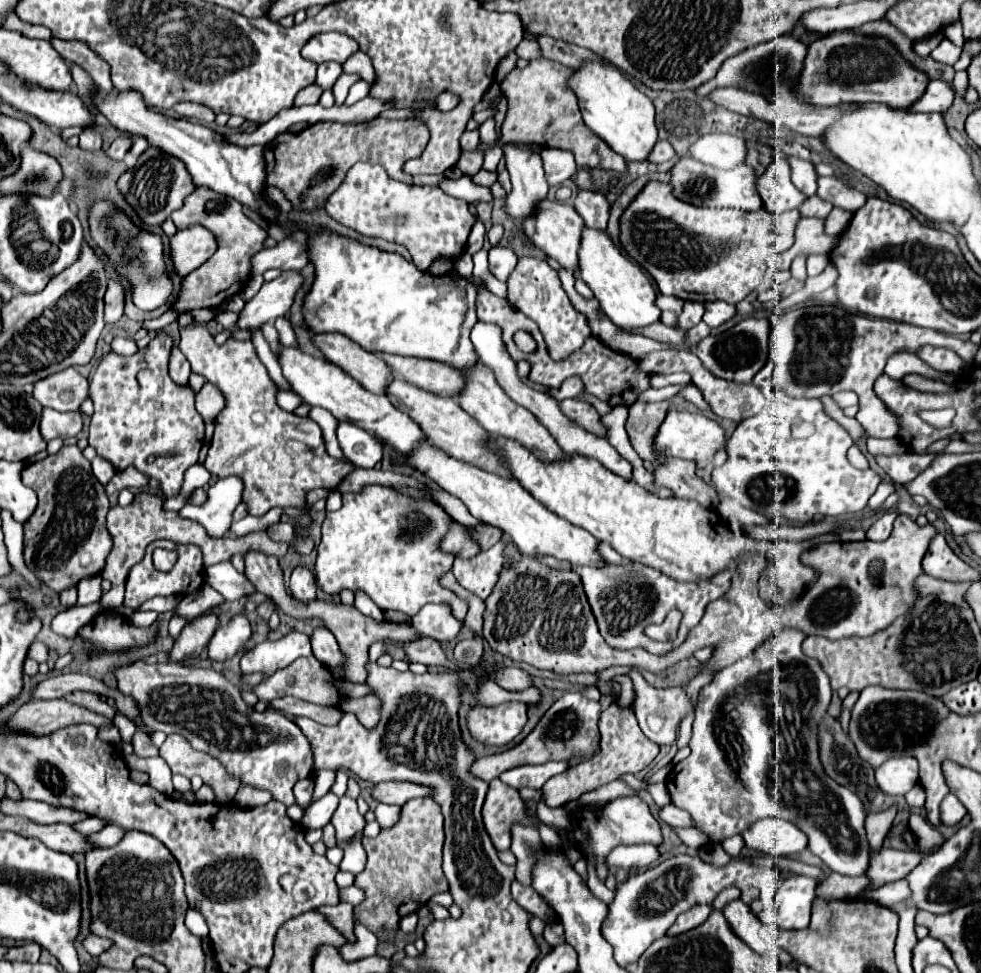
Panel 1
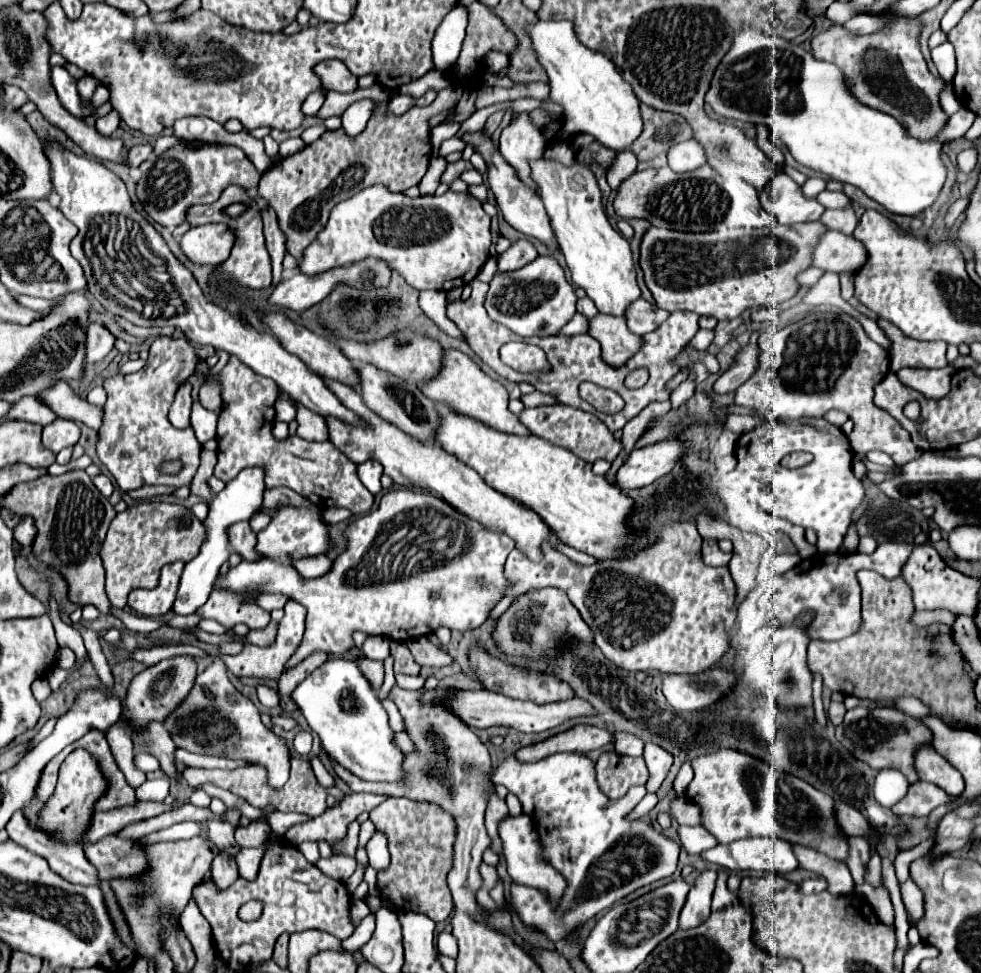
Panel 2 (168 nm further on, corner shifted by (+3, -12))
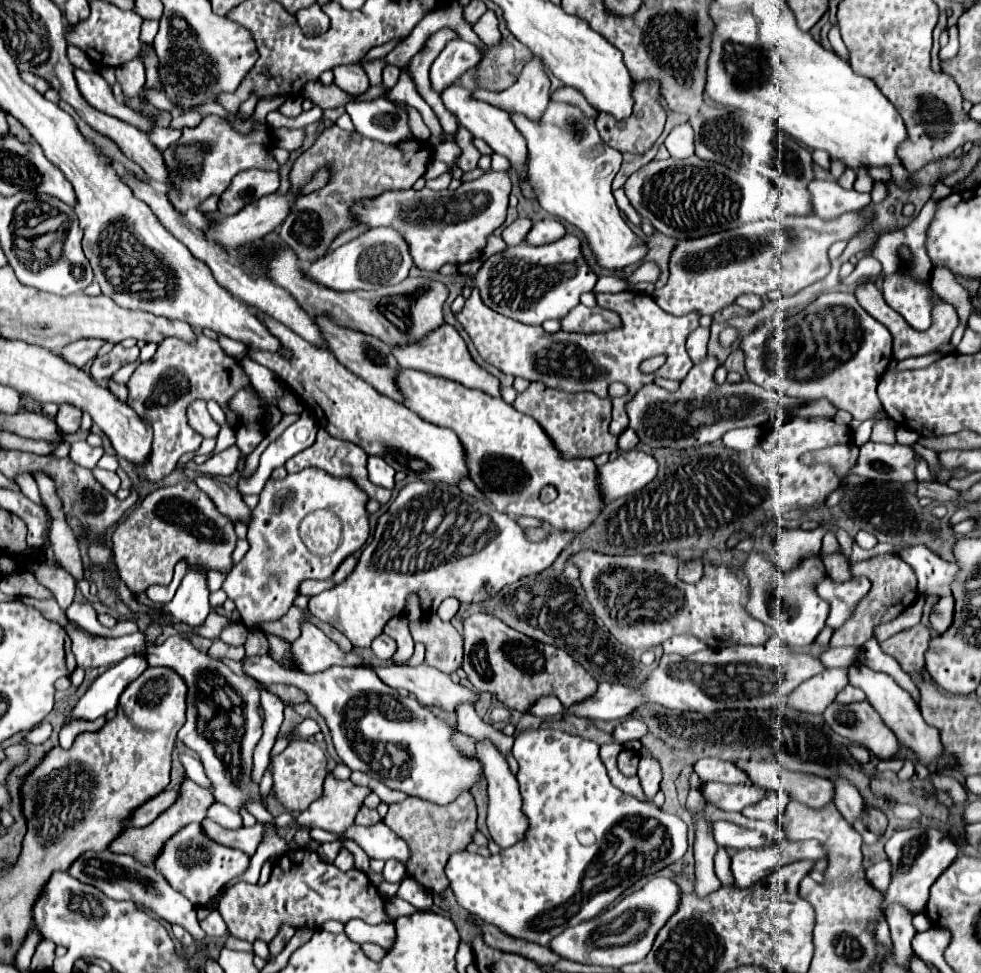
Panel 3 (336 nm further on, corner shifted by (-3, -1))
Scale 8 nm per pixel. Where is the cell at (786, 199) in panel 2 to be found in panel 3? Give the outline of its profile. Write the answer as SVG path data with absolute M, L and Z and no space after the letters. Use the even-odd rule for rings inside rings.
M832 175L829 179L814 178L814 182L810 182L810 196L814 214L822 220L832 220L844 212L862 210L870 204L870 194L844 190Z

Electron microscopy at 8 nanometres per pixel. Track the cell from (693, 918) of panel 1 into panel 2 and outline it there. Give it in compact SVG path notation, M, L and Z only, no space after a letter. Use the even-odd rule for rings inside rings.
M708 869L702 871L696 879L694 887L688 893L688 901L680 913L680 929L694 929L700 927L710 917L710 901L714 893L716 871Z

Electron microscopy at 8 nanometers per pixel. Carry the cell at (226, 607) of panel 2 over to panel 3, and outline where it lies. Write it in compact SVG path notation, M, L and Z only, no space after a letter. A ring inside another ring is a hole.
M306 468L296 474L288 474L284 480L268 480L260 492L260 502L252 510L248 522L250 550L232 568L224 580L222 590L240 610L242 624L258 630L262 622L282 618L294 600L300 596L298 588L304 580L328 580L338 566L356 550L360 550L370 536L370 522L366 512L368 494L354 482L354 478L336 478L320 468ZM314 510L332 510L344 524L342 542L336 552L328 556L312 554L300 540L298 524Z

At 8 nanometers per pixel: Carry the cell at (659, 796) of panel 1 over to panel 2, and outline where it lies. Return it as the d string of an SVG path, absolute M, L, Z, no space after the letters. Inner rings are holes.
M674 797L670 803L670 817L680 825L700 825L700 809L686 797Z

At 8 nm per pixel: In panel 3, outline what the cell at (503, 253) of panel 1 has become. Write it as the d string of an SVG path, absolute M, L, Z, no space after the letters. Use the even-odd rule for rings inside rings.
M546 218L546 220L540 220L532 226L530 234L526 236L526 242L530 242L530 244L550 244L550 242L560 240L564 234L566 234L566 226L560 220Z

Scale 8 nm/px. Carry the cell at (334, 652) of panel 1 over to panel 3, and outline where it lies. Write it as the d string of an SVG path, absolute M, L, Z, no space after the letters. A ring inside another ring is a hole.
M250 656L242 660L242 670L254 680L290 682L300 690L306 690L306 694L310 694L310 704L318 708L318 712L326 718L328 726L332 728L332 740L340 760L350 770L360 770L370 778L380 780L392 790L402 790L408 796L416 796L432 804L446 806L454 802L462 792L472 792L472 788L478 786L482 780L480 760L468 758L458 750L458 746L452 740L454 728L446 724L446 720L436 716L430 708L422 706L418 700L402 698L396 690L390 690L390 686L386 686L368 666L360 666L360 668L332 666L330 670L324 670L318 674L304 674L304 672L284 670L270 656Z

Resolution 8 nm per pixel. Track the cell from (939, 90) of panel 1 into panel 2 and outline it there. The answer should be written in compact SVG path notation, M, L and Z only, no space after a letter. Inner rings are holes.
M948 85L948 87L940 93L940 105L942 105L942 111L949 117L962 107L962 103L956 99L956 95L954 95L954 91L952 91L952 85Z

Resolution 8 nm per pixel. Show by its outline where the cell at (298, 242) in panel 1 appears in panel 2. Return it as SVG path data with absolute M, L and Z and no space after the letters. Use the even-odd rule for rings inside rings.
M370 185L340 201L320 235L304 251L298 271L306 275L324 273L332 267L376 257L398 271L416 289L450 291L470 283L488 259L490 217L476 197L448 191L444 195L422 195L410 199L390 193L384 185Z

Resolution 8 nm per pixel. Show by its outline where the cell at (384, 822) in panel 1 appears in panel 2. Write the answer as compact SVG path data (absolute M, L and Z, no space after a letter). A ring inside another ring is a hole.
M374 831L372 839L366 843L366 853L368 853L368 859L370 859L370 865L380 871L384 867L388 867L388 861L390 861L390 855L388 855L388 839L382 831Z

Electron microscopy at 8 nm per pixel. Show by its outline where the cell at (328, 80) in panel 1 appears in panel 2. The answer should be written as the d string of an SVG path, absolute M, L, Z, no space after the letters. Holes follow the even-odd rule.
M320 87L320 89L316 89L306 101L304 101L304 115L314 115L320 107L322 107L322 103L324 103L324 99L326 99L326 93L328 93L328 89L326 87Z

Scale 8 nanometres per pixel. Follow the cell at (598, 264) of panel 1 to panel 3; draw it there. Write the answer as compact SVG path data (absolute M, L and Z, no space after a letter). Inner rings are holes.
M556 100L548 102L548 108L538 122L528 120L518 112L510 112L510 118L528 144L524 178L534 188L540 206L548 214L582 230L600 266L626 268L630 264L640 264L646 254L646 246L622 220L612 194L612 180L620 170L622 152L614 150L600 138L596 120L584 116L578 106Z

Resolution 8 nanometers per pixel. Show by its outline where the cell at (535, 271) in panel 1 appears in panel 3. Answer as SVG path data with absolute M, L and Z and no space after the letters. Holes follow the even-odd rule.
M566 234L552 244L530 246L528 242L522 242L490 256L476 274L468 276L466 286L478 288L482 302L498 314L522 324L540 326L548 318L560 320L568 314L574 306L578 306L584 292L592 292L596 282L598 276L582 256L580 238Z

